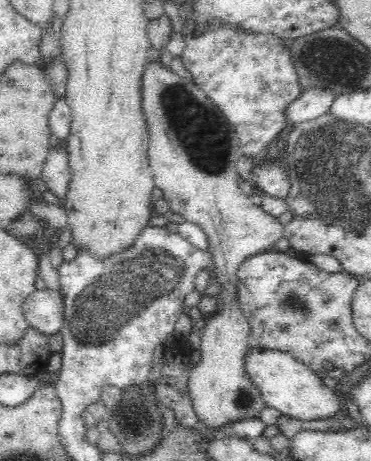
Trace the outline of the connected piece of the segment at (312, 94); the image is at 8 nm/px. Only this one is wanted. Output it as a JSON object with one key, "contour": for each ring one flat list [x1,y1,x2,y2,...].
{"contour":[[317,87,299,92,299,95,285,107,285,119,292,124,317,119,328,113,334,99,335,95,331,91]]}

